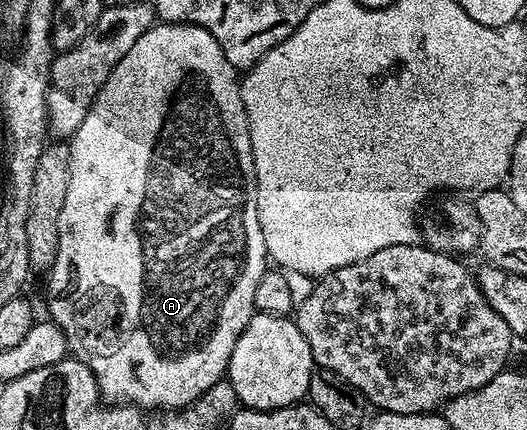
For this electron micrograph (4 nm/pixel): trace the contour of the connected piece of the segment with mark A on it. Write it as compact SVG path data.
M154 23L153 27L147 30L147 34L143 34L137 39L135 46L131 46L131 50L127 50L127 54L123 54L121 61L113 67L107 82L103 82L103 86L99 90L99 94L95 98L87 118L83 118L83 126L79 126L79 130L75 130L75 134L68 141L68 146L70 150L70 177L67 178L67 196L64 199L63 208L58 218L58 254L55 255L53 267L47 272L49 289L45 292L45 300L49 303L50 313L48 312L48 315L53 323L58 324L63 330L63 334L69 343L69 352L72 353L76 360L86 364L91 370L91 374L95 374L97 389L99 389L106 401L112 402L117 406L136 406L142 410L172 410L187 406L191 402L195 402L195 398L202 396L208 388L215 386L215 382L219 382L228 373L231 350L235 350L235 342L239 338L239 334L243 334L247 322L255 314L253 306L255 302L255 286L259 286L259 278L263 278L263 274L267 271L263 226L259 226L257 175L255 174L255 162L253 161L253 151L251 150L249 119L245 113L243 98L241 97L238 69L233 68L231 62L227 62L227 54L223 54L219 42L215 42L215 38L211 38L211 34L207 34L207 30L203 30L199 25Z

